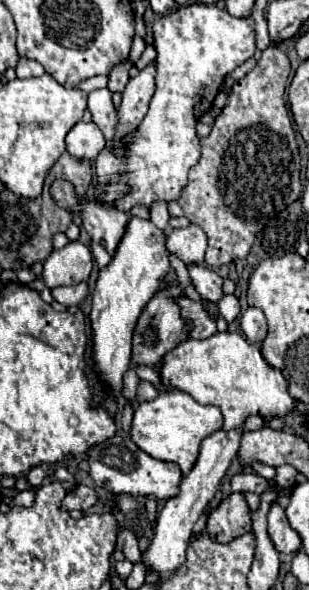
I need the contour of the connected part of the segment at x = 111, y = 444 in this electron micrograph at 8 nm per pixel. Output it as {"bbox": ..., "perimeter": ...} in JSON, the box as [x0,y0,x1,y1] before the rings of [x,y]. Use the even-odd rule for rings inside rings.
{"bbox":[88,436,182,498],"perimeter":[[[112,436],[88,452],[90,462],[90,478],[96,482],[96,486],[106,488],[112,494],[132,494],[132,496],[148,496],[154,494],[156,498],[172,498],[178,494],[178,486],[182,480],[182,472],[172,462],[162,462],[152,456],[148,456],[144,450],[140,450],[130,436]]]}

